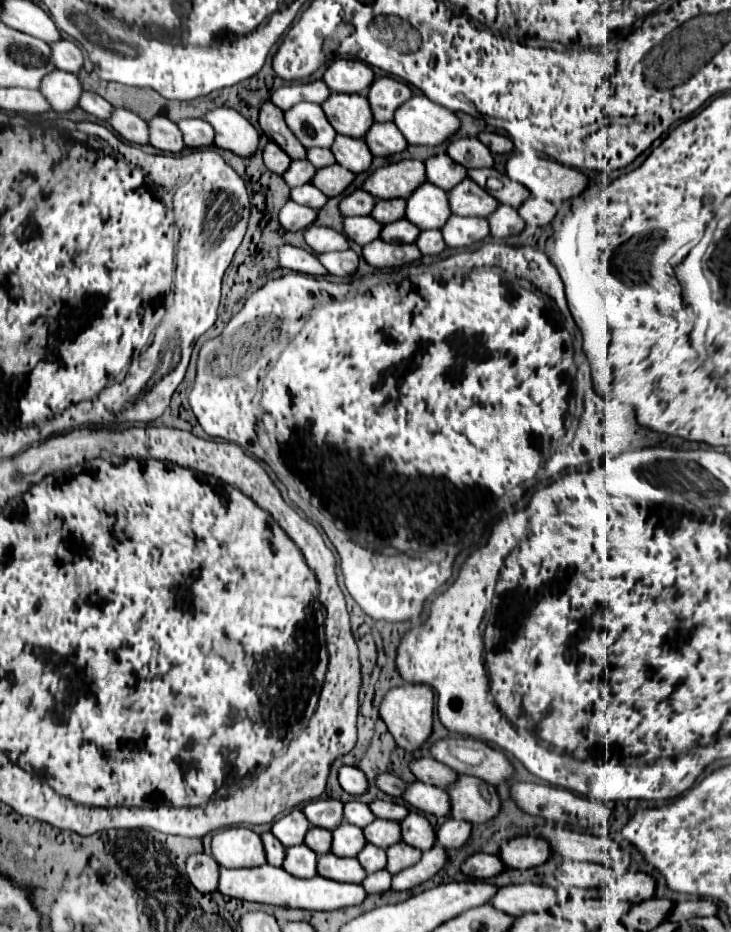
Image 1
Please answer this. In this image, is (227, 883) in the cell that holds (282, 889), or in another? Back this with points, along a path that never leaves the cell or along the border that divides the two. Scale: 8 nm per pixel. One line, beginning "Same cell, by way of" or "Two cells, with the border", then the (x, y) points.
Same cell, by way of (255, 886)

